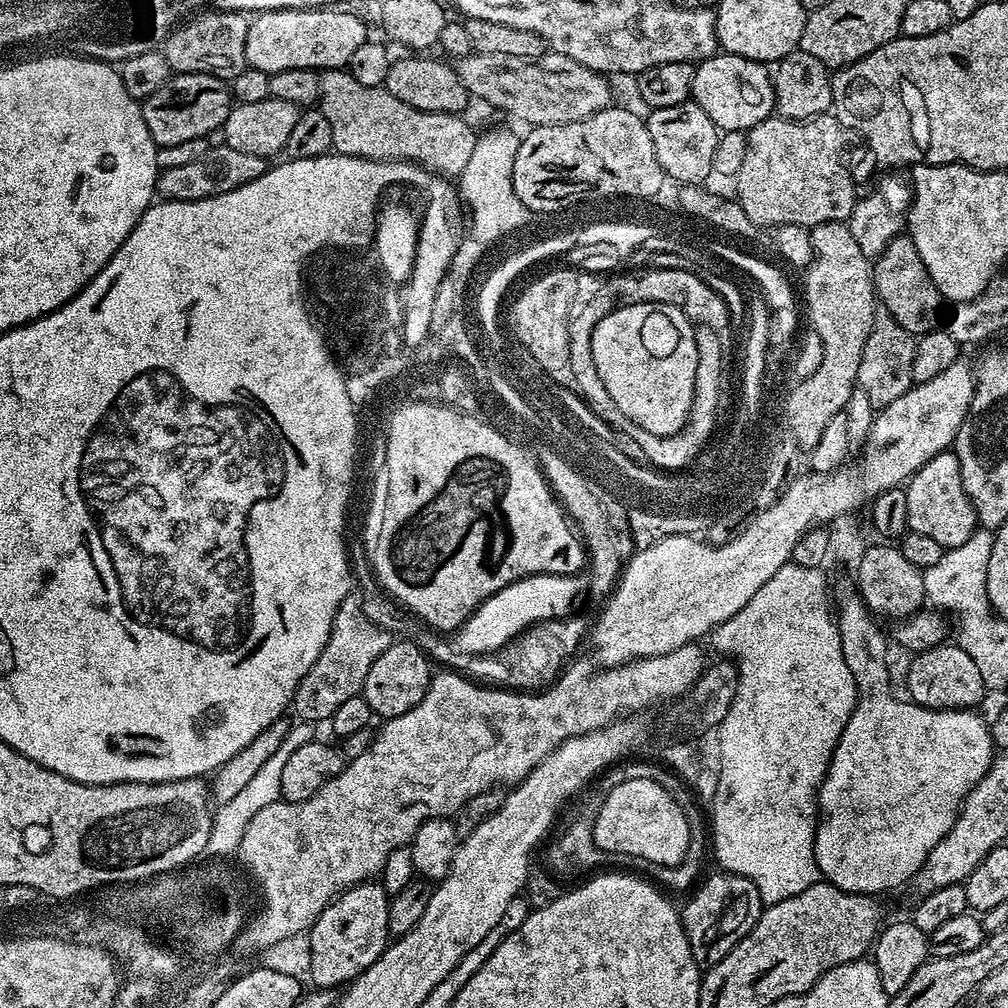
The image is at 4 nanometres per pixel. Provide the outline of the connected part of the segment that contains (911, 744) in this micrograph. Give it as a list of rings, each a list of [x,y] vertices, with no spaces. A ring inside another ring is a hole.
[[[859,591],[844,592],[840,596],[840,613],[835,613],[834,619],[836,628],[840,631],[840,641],[842,642],[842,658],[846,666],[850,666],[850,674],[854,674],[859,699],[856,702],[855,710],[850,714],[846,726],[836,743],[836,749],[832,755],[832,761],[828,767],[828,772],[824,775],[824,781],[820,783],[818,793],[818,823],[816,826],[816,861],[820,867],[820,875],[827,883],[840,888],[844,892],[853,892],[859,896],[879,897],[879,892],[888,892],[891,888],[900,888],[904,883],[911,881],[926,862],[930,850],[946,838],[946,834],[954,826],[954,822],[960,817],[960,806],[964,802],[965,796],[986,774],[986,770],[992,764],[994,755],[994,745],[989,721],[983,720],[979,716],[979,711],[965,710],[963,708],[923,708],[921,704],[914,704],[907,698],[899,700],[896,696],[891,696],[887,692],[888,688],[888,660],[884,655],[888,652],[889,641],[886,639],[886,632],[875,624],[877,621],[870,615],[868,607],[864,605]]]

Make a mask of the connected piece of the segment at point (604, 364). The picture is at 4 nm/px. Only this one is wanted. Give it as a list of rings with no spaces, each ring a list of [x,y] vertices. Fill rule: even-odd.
[[[635,304],[614,310],[606,318],[602,318],[602,322],[598,322],[598,326],[592,332],[592,357],[594,366],[598,366],[598,378],[602,378],[602,386],[606,386],[608,395],[618,406],[618,410],[622,410],[627,420],[632,420],[638,426],[642,426],[644,432],[654,434],[658,438],[667,438],[682,430],[682,426],[688,421],[688,411],[694,398],[694,370],[698,370],[700,359],[696,349],[696,328],[681,308],[675,308],[673,304]]]

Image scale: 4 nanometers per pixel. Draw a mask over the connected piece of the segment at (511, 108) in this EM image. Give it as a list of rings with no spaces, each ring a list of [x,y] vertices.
[[[549,51],[538,60],[510,58],[506,54],[482,54],[472,52],[459,57],[454,64],[456,73],[462,78],[462,86],[466,86],[469,96],[478,95],[493,104],[500,112],[509,112],[516,120],[525,120],[525,125],[565,124],[578,122],[590,114],[600,112],[613,103],[612,88],[599,72],[590,70],[562,54]]]

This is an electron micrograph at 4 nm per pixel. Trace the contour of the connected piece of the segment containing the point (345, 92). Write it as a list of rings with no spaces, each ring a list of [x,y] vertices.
[[[324,70],[319,73],[320,99],[318,107],[330,122],[332,147],[341,156],[363,156],[365,160],[381,162],[411,162],[426,167],[432,174],[456,178],[470,154],[474,154],[477,129],[463,115],[450,112],[423,112],[406,106],[394,98],[387,88],[371,88],[354,82],[347,70]]]

